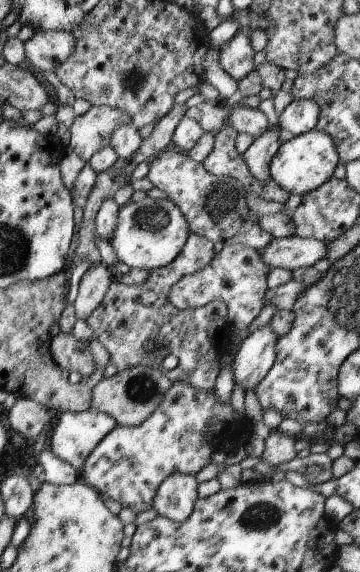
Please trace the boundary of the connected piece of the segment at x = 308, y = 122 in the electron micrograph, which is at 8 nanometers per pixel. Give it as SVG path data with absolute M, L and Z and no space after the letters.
M292 100L277 116L279 128L294 136L315 128L320 108L314 100Z

